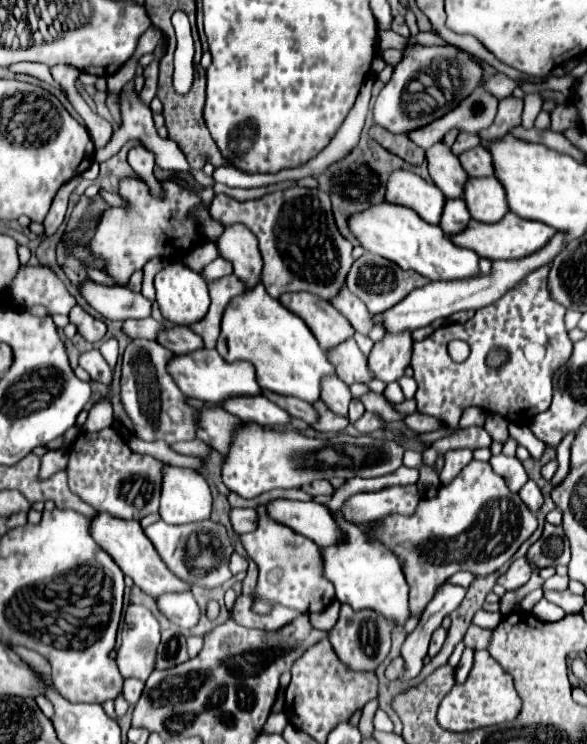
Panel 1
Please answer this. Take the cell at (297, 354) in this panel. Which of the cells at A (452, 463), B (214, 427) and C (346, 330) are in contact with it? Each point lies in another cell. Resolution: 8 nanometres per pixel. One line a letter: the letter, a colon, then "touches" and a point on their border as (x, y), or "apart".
A: apart
B: apart
C: touches (304, 323)

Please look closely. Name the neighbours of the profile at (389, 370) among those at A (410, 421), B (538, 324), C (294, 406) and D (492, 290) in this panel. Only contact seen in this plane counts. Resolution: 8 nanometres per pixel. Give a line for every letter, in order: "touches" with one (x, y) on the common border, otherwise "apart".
A: apart
B: touches (411, 353)
C: apart
D: touches (398, 332)

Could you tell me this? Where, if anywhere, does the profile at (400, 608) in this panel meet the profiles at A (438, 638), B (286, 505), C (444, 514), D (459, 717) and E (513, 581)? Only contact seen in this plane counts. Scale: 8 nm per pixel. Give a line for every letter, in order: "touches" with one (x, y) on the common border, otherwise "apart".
A: apart
B: touches (339, 528)
C: touches (379, 542)
D: apart
E: apart

